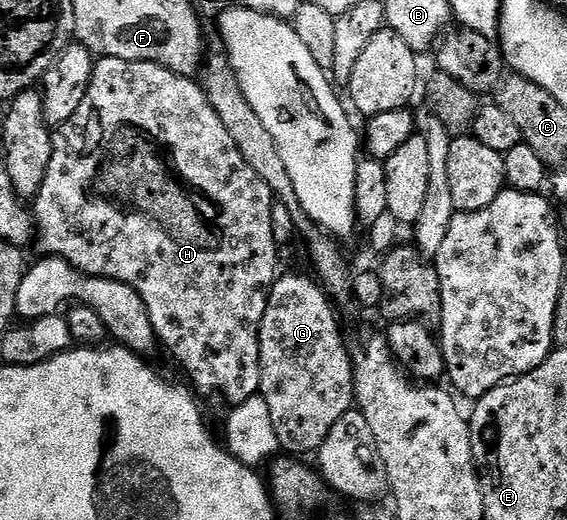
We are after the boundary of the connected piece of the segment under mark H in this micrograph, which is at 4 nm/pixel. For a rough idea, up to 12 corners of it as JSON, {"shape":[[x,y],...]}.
{"shape":[[100,58],[37,247],[259,394],[269,185],[194,78]]}

